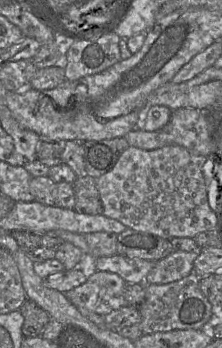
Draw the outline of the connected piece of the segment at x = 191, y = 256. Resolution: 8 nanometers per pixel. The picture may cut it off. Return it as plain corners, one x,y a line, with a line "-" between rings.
174,250
169,256
156,262
144,280
145,285
167,284
181,280
194,271
198,251

